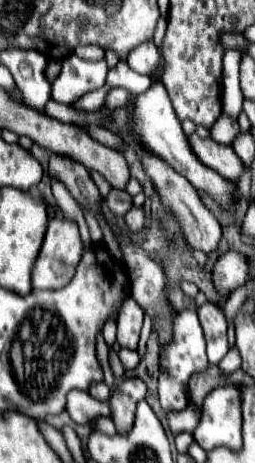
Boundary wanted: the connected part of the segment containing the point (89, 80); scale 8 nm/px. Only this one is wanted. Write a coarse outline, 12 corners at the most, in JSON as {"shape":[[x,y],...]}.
{"shape":[[105,58],[63,60],[51,98],[73,104],[103,88]]}

